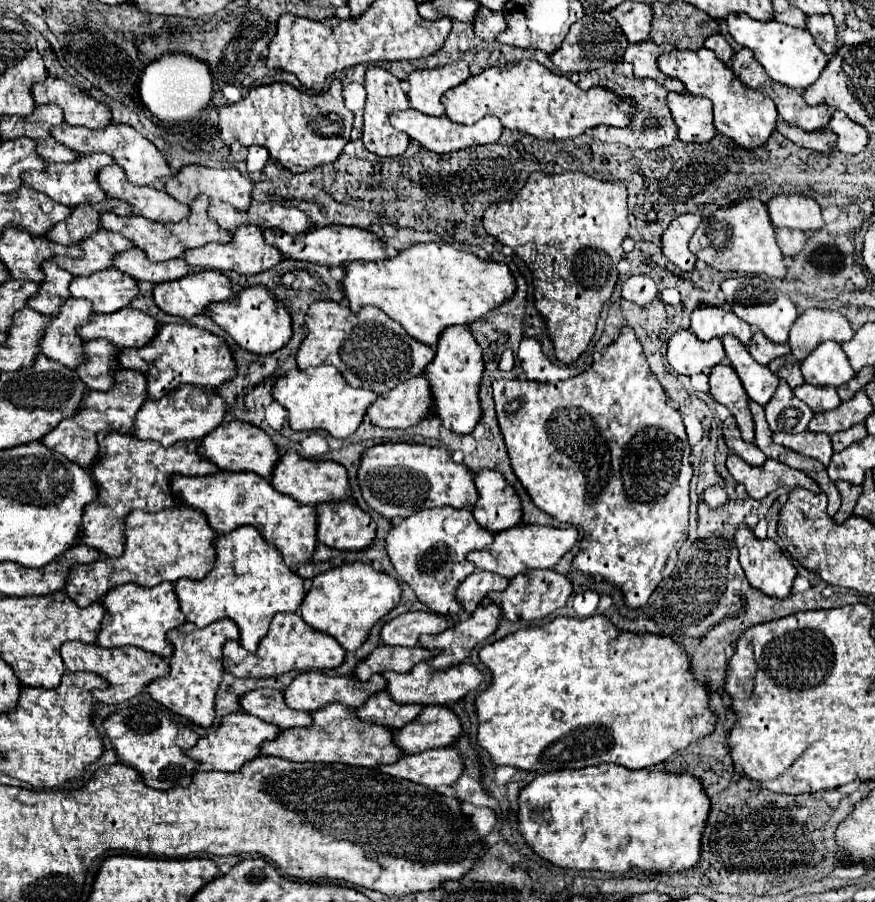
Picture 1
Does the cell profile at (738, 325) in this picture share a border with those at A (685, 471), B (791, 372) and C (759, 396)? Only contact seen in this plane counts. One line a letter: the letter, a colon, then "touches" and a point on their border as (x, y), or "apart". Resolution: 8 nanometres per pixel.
A: apart
B: apart
C: touches (735, 337)

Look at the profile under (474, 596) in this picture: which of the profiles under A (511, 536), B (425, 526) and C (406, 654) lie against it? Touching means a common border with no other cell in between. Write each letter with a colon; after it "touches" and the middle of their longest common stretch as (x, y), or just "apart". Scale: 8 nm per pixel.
A: touches (494, 571)
B: touches (460, 585)
C: apart

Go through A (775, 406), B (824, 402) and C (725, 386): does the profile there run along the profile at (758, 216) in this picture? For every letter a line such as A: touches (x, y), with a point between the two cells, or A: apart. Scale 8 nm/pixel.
A: apart
B: apart
C: apart

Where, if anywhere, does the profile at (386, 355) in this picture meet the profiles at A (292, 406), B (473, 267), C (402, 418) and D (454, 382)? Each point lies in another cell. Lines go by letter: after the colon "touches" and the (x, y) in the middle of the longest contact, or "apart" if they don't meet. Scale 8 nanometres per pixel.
A: touches (341, 375)
B: touches (392, 318)
C: touches (401, 382)
D: touches (430, 360)

